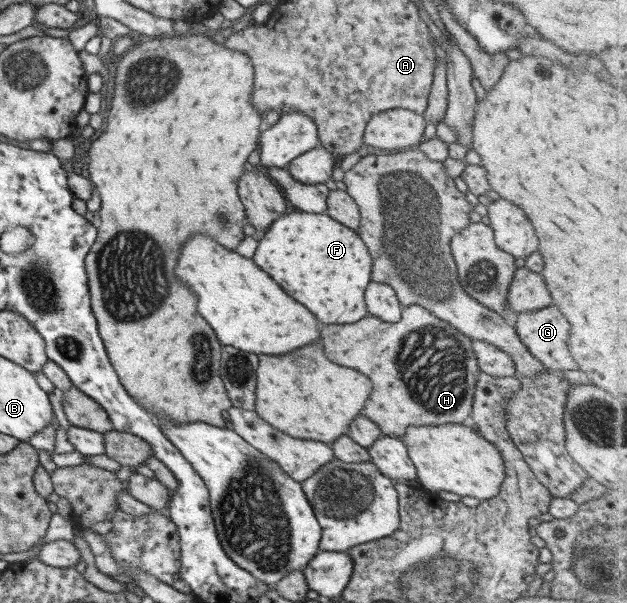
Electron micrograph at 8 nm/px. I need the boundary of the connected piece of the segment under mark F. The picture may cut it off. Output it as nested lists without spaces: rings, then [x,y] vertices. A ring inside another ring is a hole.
[[[291,212],[274,220],[264,235],[257,236],[258,247],[254,251],[254,265],[268,273],[280,289],[300,305],[304,305],[318,321],[328,325],[354,323],[368,315],[364,303],[364,291],[370,281],[371,257],[367,247],[355,230],[346,229],[325,213]]]

